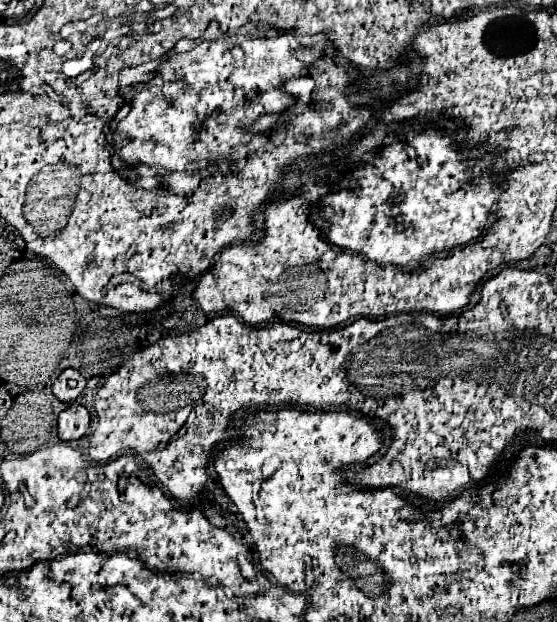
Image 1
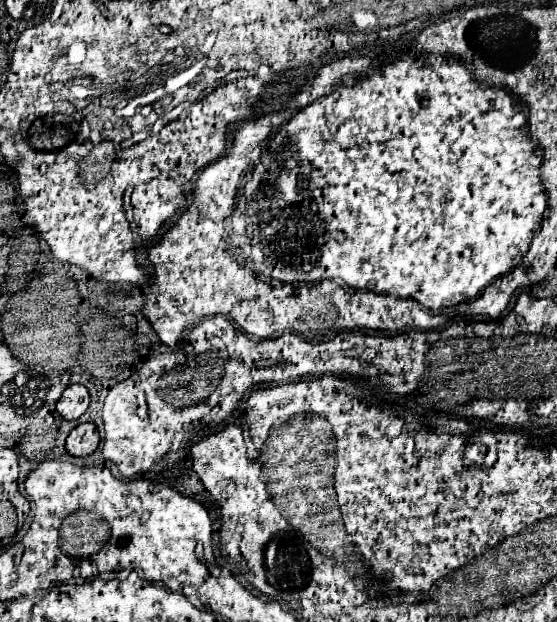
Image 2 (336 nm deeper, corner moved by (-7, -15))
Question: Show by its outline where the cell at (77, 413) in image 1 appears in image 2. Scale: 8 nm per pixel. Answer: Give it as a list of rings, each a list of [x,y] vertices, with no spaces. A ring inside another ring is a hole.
[[[80,423],[66,439],[66,451],[74,457],[88,457],[98,447],[98,429],[94,423]]]

